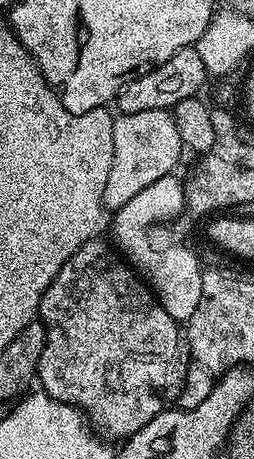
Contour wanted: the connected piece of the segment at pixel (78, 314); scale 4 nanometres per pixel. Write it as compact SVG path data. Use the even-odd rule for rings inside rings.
M97 238L83 244L83 246L69 258L66 262L66 266L62 266L62 270L58 270L54 282L50 282L50 286L42 294L38 320L39 323L43 324L48 340L44 343L42 358L36 367L35 379L38 381L42 391L44 391L48 397L54 398L57 404L69 404L70 406L79 408L80 411L84 413L89 425L91 425L101 437L107 438L109 441L116 440L115 442L123 442L127 440L129 436L133 436L138 430L142 430L142 426L146 426L146 422L153 420L165 407L164 396L160 391L163 390L164 383L168 380L168 363L175 358L176 351L178 351L179 348L181 351L182 328L177 320L170 318L170 314L166 314L166 310L160 305L159 300L152 295L151 287L117 255L113 245L109 243L107 239L105 240L106 241L104 241L104 238Z

